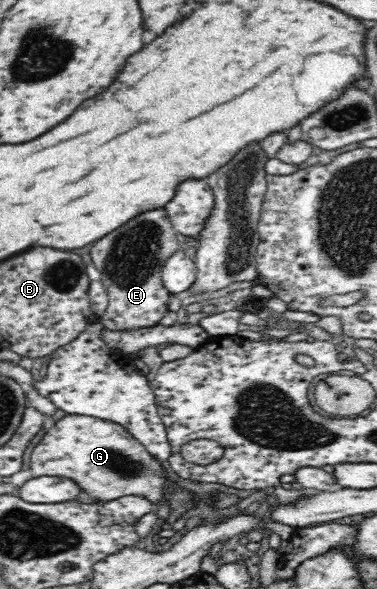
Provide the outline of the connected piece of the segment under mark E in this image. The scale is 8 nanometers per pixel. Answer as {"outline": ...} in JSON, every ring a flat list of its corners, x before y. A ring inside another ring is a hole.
{"outline":[[164,207,142,212,120,230,94,242,89,253,108,293,103,327,111,331,133,331,158,325,168,312,170,295,161,280,166,260,179,251,177,232]]}

